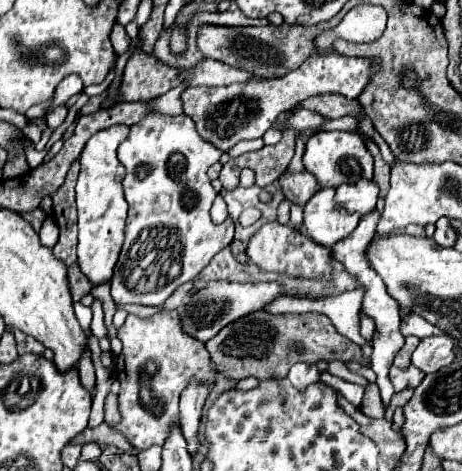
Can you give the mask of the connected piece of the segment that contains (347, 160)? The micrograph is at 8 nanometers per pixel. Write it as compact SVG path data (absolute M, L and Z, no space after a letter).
M321 131L307 139L303 165L313 173L321 187L339 187L343 183L357 183L361 179L373 179L373 157L363 139L345 131Z

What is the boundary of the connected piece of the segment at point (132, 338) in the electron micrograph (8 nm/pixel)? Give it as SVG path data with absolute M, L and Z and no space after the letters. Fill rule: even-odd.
M161 311L149 319L127 315L123 327L117 331L117 337L123 341L123 351L115 359L115 375L121 383L121 419L109 427L125 435L131 447L145 451L151 445L163 445L171 421L179 421L179 391L183 391L187 381L197 377L215 383L215 373L211 371L205 343L183 331L183 323L177 311Z

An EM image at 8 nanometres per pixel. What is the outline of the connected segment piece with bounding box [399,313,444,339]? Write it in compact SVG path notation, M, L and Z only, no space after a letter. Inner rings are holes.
M407 313L403 319L401 319L403 323L401 323L401 327L399 327L399 331L401 331L401 335L403 337L407 336L417 336L420 339L444 334L444 332L437 327L433 327L431 323L427 323L421 315L415 315L415 313Z

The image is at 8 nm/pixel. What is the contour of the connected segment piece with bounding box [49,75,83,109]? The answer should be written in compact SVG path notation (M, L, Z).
M69 75L69 77L63 79L63 81L59 83L59 87L55 89L53 105L51 105L49 109L53 109L53 107L63 107L73 95L77 95L77 93L81 93L81 91L83 91L83 81L79 79L79 75Z

